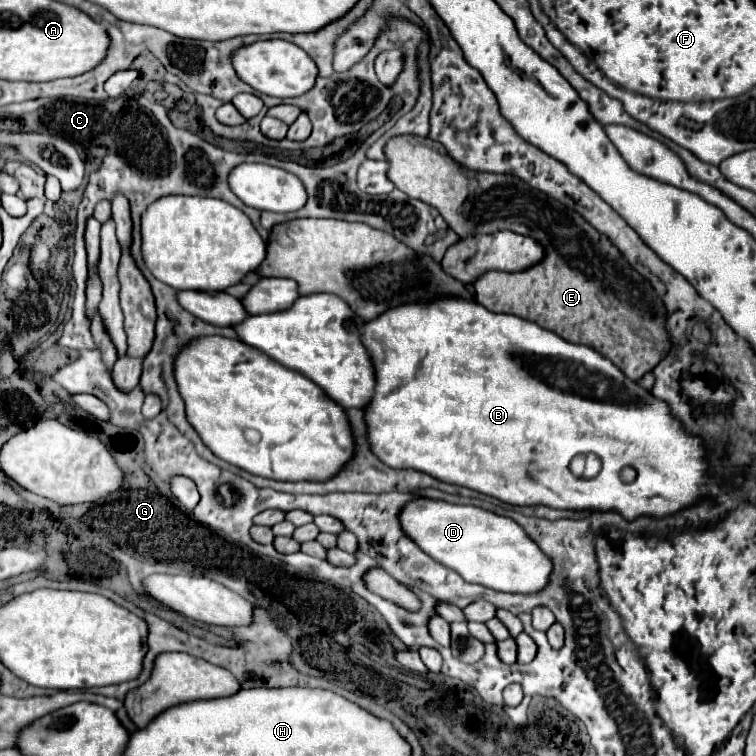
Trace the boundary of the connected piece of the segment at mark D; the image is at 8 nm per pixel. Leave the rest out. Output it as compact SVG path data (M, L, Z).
M414 498L398 514L404 534L418 544L422 552L442 566L458 572L466 582L482 584L492 590L532 594L546 586L550 560L510 518L498 516L478 506L450 504L432 498Z

